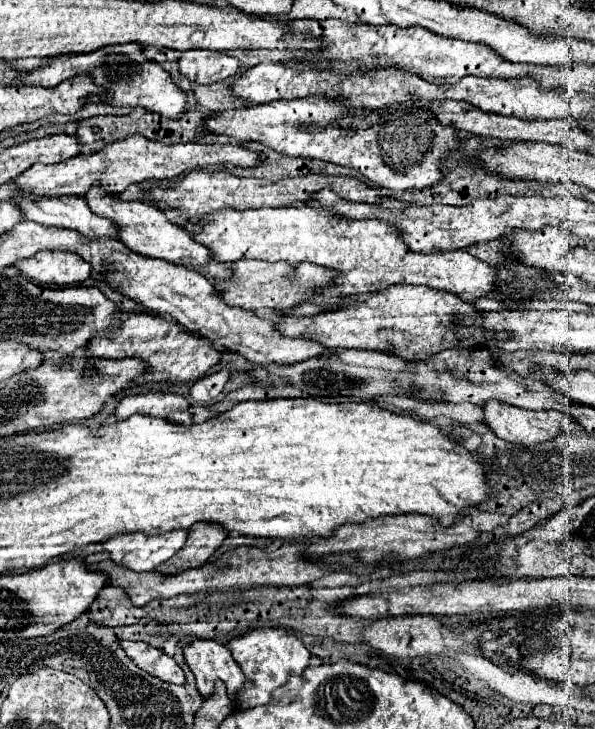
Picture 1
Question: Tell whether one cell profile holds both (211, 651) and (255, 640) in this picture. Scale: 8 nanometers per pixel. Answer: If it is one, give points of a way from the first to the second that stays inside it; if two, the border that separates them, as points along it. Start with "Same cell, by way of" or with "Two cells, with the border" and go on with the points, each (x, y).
Two cells, with the border (227, 646), (237, 664), (241, 666), (241, 670), (243, 670), (246, 678), (237, 696), (236, 709), (238, 710)

